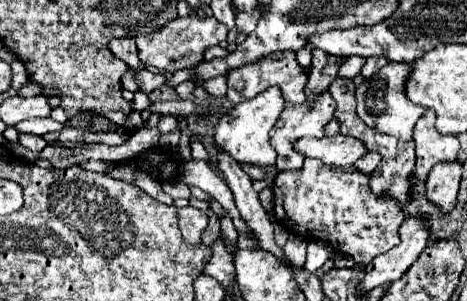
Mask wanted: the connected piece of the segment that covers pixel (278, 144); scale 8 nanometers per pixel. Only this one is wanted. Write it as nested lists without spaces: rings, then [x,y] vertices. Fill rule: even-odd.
[[[329,90],[323,92],[323,94],[313,96],[313,100],[307,100],[303,104],[291,104],[291,102],[285,104],[285,110],[281,112],[277,124],[271,130],[271,144],[277,150],[277,170],[279,172],[283,172],[283,170],[299,170],[301,168],[305,158],[299,152],[293,150],[293,142],[297,142],[303,136],[323,138],[325,136],[325,126],[331,122],[335,108],[337,108],[337,104],[333,102]]]

